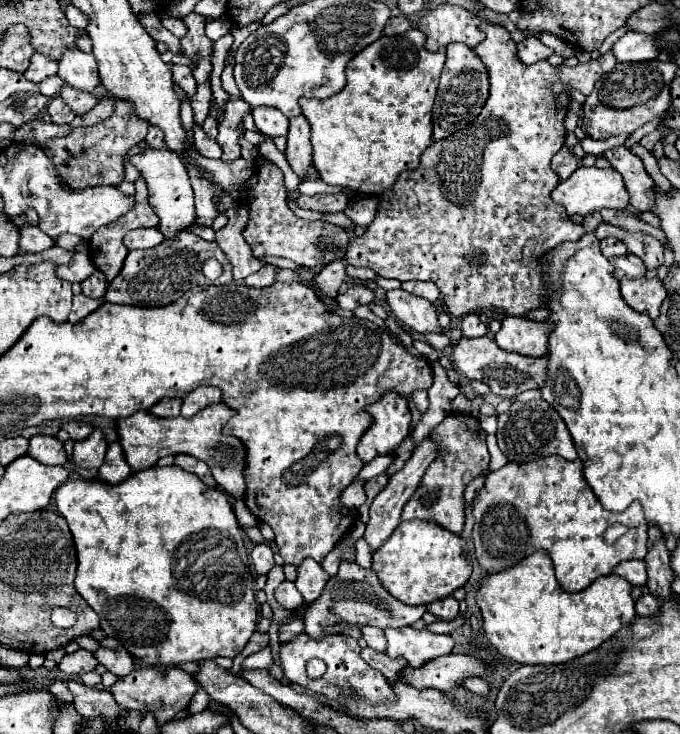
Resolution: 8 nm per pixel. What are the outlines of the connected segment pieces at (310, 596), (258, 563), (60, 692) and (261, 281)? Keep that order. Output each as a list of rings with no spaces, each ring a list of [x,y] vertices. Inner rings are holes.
[[[303,559],[301,565],[297,567],[295,585],[301,591],[305,603],[313,603],[313,599],[317,599],[317,595],[321,595],[327,581],[329,581],[329,575],[313,559]]]
[[[266,544],[255,545],[253,553],[251,553],[251,559],[253,559],[255,571],[261,573],[261,575],[269,573],[269,569],[275,565],[275,563],[273,563],[273,551],[271,551],[271,547]]]
[[[53,681],[51,683],[51,687],[49,687],[49,691],[55,695],[55,699],[59,701],[61,699],[61,703],[71,703],[73,701],[73,695],[69,693],[69,689],[63,685],[63,681]]]
[[[267,265],[263,269],[259,269],[257,273],[253,273],[249,279],[245,279],[247,287],[267,287],[275,283],[275,267]]]

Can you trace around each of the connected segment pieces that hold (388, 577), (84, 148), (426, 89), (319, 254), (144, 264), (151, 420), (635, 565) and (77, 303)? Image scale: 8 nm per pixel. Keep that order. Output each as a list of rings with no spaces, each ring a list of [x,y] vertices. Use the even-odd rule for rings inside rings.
[[[403,521],[395,533],[373,553],[371,569],[377,573],[381,585],[399,601],[407,605],[433,603],[463,587],[471,575],[471,561],[467,561],[467,547],[459,535],[445,531],[429,521]]]
[[[119,101],[115,105],[115,113],[109,119],[93,127],[77,127],[73,129],[73,135],[51,139],[49,143],[43,145],[43,149],[53,159],[59,175],[71,189],[85,189],[95,185],[119,185],[125,177],[123,157],[131,147],[139,145],[145,139],[147,129],[149,125],[145,123],[145,119],[137,119],[137,115],[133,115],[133,107],[129,107],[129,103],[125,101]]]
[[[411,29],[403,35],[381,37],[379,41],[357,53],[347,65],[347,85],[329,99],[301,97],[299,105],[311,123],[311,145],[315,149],[313,165],[327,185],[349,187],[357,193],[379,195],[397,181],[399,173],[415,169],[421,153],[431,145],[431,109],[437,93],[439,75],[445,63],[445,49],[437,53],[425,49],[425,33]]]
[[[265,161],[257,167],[257,185],[253,185],[247,193],[247,209],[249,209],[249,223],[243,231],[243,237],[253,249],[253,255],[259,259],[265,255],[275,255],[291,259],[303,267],[315,267],[343,259],[347,251],[349,235],[343,227],[337,227],[327,221],[305,221],[299,219],[289,209],[283,173],[271,161]]]
[[[181,231],[181,235],[175,235],[173,239],[163,239],[157,247],[149,251],[129,251],[121,273],[109,283],[109,289],[105,293],[105,301],[117,303],[117,305],[139,305],[139,307],[163,307],[171,305],[179,297],[183,297],[191,287],[197,285],[229,285],[233,281],[231,265],[227,255],[217,247],[215,241],[205,241],[189,231]],[[207,259],[217,259],[223,265],[223,275],[217,281],[209,281],[203,275],[203,263]]]
[[[225,403],[209,405],[191,419],[185,419],[185,417],[159,419],[147,411],[137,411],[135,415],[117,421],[119,441],[123,445],[125,459],[133,471],[151,467],[161,457],[187,453],[187,455],[193,455],[193,457],[205,461],[209,465],[215,481],[223,487],[223,491],[227,491],[229,497],[241,501],[241,499],[245,499],[245,491],[247,491],[245,477],[243,477],[247,451],[245,451],[245,445],[237,437],[223,435],[223,431],[221,431],[231,415],[235,415],[235,411],[231,407],[227,407]]]
[[[631,559],[631,561],[623,561],[613,569],[615,575],[627,579],[633,587],[645,585],[647,583],[647,571],[645,571],[645,561],[639,559]]]
[[[83,293],[75,295],[73,307],[71,307],[71,313],[69,313],[69,323],[79,323],[83,317],[93,313],[101,303],[103,303],[103,299],[91,299],[91,297],[85,297]]]

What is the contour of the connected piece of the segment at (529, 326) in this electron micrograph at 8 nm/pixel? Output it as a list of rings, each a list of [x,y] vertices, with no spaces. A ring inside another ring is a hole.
[[[505,317],[501,321],[495,341],[501,349],[517,351],[531,357],[547,355],[547,341],[551,335],[549,321],[531,321],[527,317]]]

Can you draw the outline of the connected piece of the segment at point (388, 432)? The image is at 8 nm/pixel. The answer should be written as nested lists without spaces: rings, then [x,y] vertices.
[[[393,391],[385,393],[377,403],[369,405],[367,411],[375,421],[357,445],[357,457],[363,463],[395,451],[411,433],[411,413],[405,397]]]

